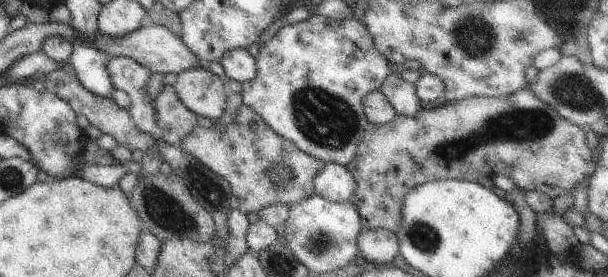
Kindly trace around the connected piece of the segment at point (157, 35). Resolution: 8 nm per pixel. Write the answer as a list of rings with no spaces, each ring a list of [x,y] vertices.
[[[146,24],[137,31],[123,37],[113,37],[104,34],[98,29],[97,37],[93,46],[98,50],[105,52],[112,60],[131,58],[138,61],[143,67],[151,70],[152,73],[176,73],[179,75],[182,71],[189,68],[202,67],[207,65],[197,59],[188,48],[185,47],[184,41],[174,33],[171,33],[166,27],[161,25]]]

